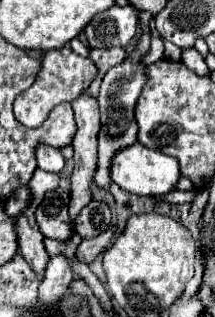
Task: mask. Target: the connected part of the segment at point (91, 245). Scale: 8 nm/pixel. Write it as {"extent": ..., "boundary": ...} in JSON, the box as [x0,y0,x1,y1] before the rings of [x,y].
{"extent":[76,230,114,264],"boundary":[[[106,230],[106,232],[98,234],[92,240],[82,240],[82,244],[76,250],[76,258],[82,260],[82,262],[86,262],[86,264],[90,264],[100,252],[104,252],[108,248],[108,244],[112,242],[112,238],[114,238],[114,232]]]}

